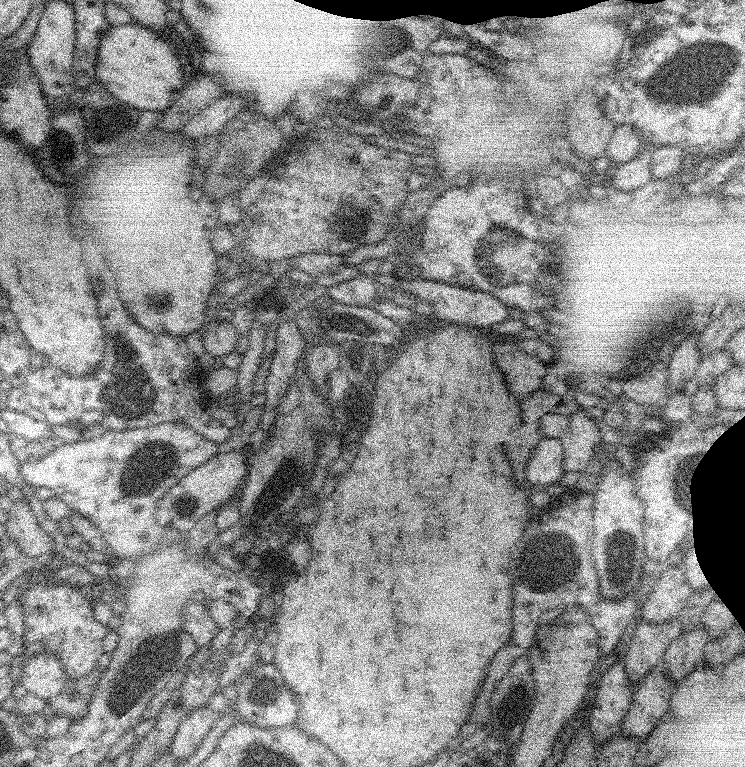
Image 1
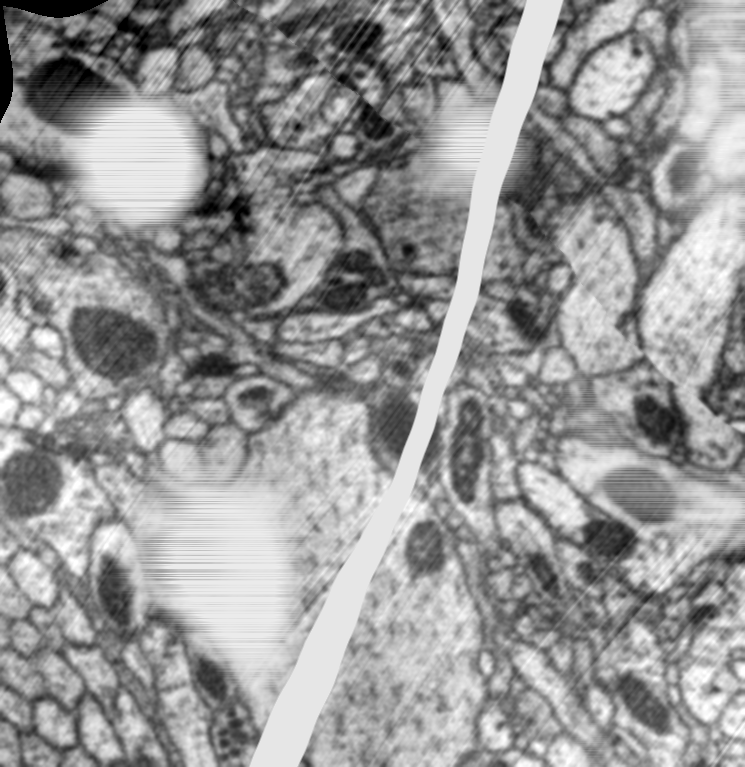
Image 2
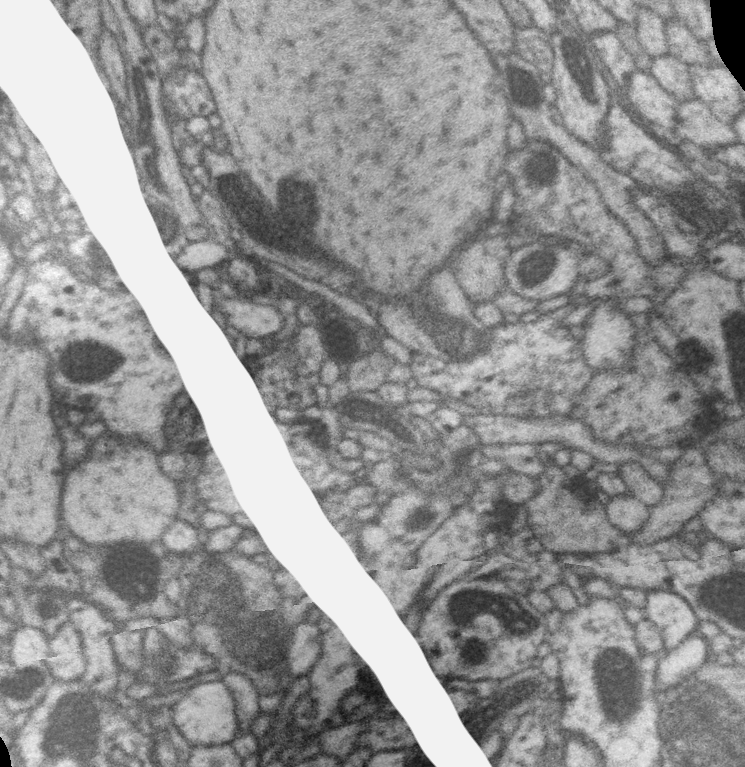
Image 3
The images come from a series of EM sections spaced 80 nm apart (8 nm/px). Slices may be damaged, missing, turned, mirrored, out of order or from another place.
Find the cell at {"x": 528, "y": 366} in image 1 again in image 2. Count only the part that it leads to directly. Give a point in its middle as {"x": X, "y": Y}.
{"x": 256, "y": 399}

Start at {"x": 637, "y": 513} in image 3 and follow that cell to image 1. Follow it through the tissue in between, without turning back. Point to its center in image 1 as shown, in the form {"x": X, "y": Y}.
{"x": 625, "y": 145}

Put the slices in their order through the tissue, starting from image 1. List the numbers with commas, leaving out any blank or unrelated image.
1, 2, 3

